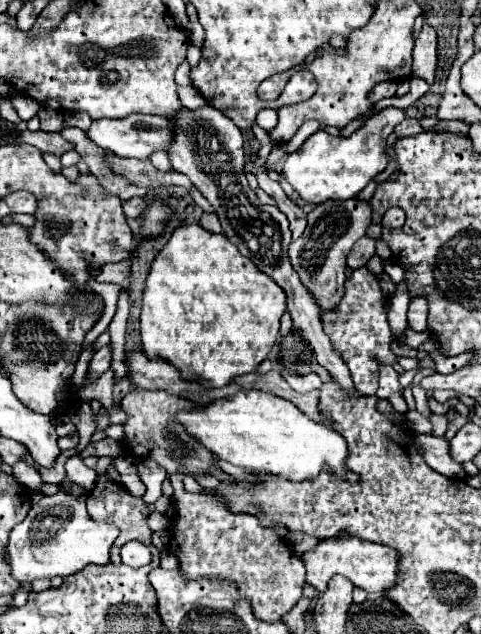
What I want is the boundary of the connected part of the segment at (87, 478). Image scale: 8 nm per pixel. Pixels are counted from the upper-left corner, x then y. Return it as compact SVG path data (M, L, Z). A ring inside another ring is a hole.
M79 454L68 458L65 463L65 470L68 481L70 481L70 483L74 483L76 487L80 487L82 491L84 491L84 489L92 489L92 487L94 487L96 471L88 469L88 467L84 465Z

